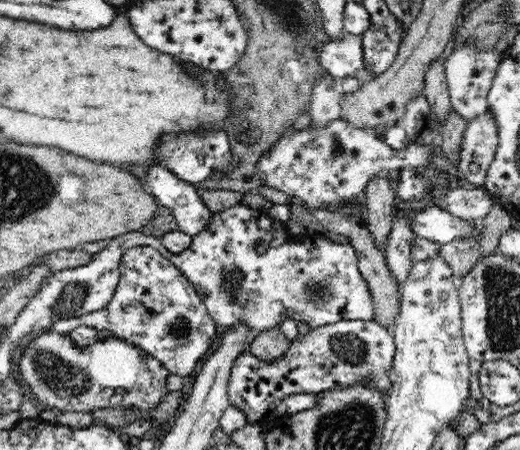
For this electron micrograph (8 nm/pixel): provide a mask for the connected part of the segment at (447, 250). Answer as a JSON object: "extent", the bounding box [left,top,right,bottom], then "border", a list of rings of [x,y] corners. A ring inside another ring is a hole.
{"extent":[439,236,482,287],"border":[[[474,236],[456,238],[440,245],[439,254],[446,260],[446,264],[452,268],[456,287],[461,284],[463,275],[474,267],[476,260],[482,259],[479,251],[479,240],[476,240]]]}

